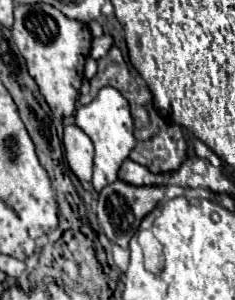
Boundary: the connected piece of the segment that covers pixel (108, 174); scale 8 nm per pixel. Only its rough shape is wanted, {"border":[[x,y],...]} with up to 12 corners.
{"border":[[107,86],[75,112],[95,146],[91,182],[117,180],[135,146],[129,104]]}

